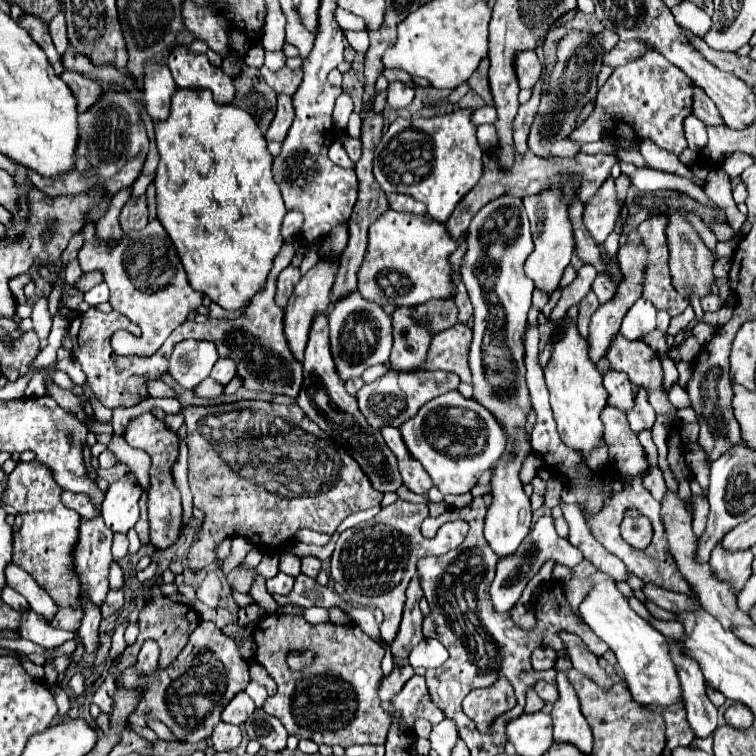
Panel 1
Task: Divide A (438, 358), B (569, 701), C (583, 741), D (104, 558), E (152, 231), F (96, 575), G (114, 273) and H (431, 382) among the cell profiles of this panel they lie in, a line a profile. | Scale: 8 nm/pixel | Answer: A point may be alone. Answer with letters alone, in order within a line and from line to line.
A
B C
D F
E G
H

